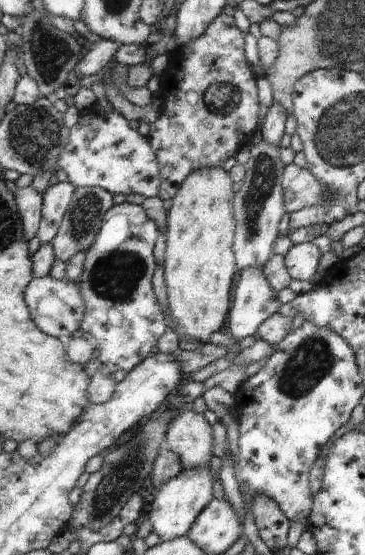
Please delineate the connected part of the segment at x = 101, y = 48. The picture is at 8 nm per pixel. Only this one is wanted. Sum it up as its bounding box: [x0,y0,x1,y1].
[76,39,123,79]

